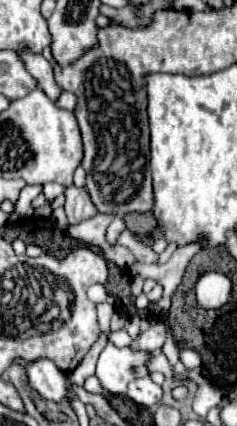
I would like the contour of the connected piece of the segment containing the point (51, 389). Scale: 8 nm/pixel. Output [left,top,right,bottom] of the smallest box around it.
[17,358,69,402]

